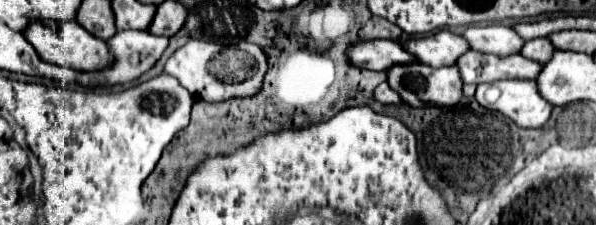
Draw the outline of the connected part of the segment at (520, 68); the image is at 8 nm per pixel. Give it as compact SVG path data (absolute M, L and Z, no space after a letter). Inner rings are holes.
M475 50L465 52L457 62L465 84L481 84L481 82L497 82L503 78L519 78L519 80L537 80L543 64L529 60L521 54L499 58L481 54Z

